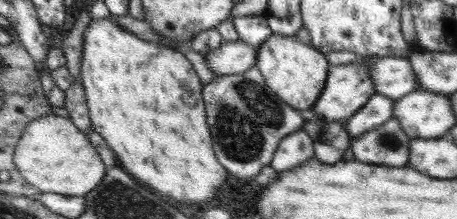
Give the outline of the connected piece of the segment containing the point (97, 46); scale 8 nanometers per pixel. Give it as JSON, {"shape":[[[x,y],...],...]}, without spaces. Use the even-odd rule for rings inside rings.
{"shape":[[[110,16],[102,19],[91,18],[91,21],[90,25],[86,26],[86,33],[84,33],[81,65],[82,85],[84,85],[91,127],[96,129],[96,132],[104,138],[108,146],[114,149],[116,157],[120,159],[120,161],[117,161],[120,167],[126,169],[130,175],[138,177],[140,181],[148,183],[156,191],[160,191],[160,193],[164,193],[168,197],[176,197],[176,201],[184,201],[184,203],[186,201],[190,201],[190,203],[202,203],[202,201],[206,203],[206,201],[212,201],[212,197],[216,195],[218,187],[224,185],[224,181],[226,181],[226,169],[216,161],[214,151],[212,151],[212,138],[210,137],[211,134],[205,112],[204,83],[194,69],[193,63],[175,48],[162,46],[157,42],[146,41],[145,38],[139,38],[137,34],[130,33],[130,30],[118,24],[116,20],[112,20]],[[184,93],[190,93],[196,99],[196,103],[192,107],[186,105],[186,103],[182,103],[182,95]]]}

